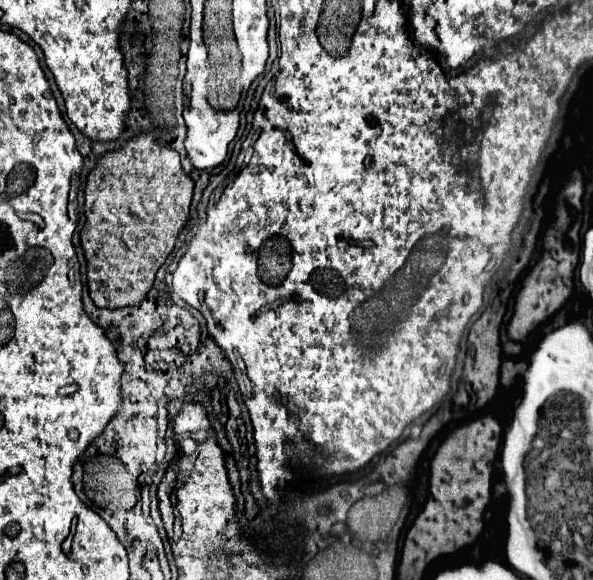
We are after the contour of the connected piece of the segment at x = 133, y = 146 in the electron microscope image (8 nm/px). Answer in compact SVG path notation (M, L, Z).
M139 135L137 139L133 139L131 143L127 143L123 149L119 149L115 153L107 153L107 155L103 155L97 161L95 169L87 175L87 187L85 187L85 217L87 217L87 223L85 223L83 231L81 231L81 245L85 249L85 257L87 257L87 263L89 263L89 295L91 295L93 303L97 307L119 309L119 307L127 307L127 305L137 305L149 293L149 289L153 287L153 281L155 281L155 273L165 263L165 261L159 261L159 259L165 259L173 251L175 239L177 239L179 231L183 229L183 225L189 219L191 197L193 197L193 181L181 169L179 155L175 151L171 151L171 149L165 149L165 147L157 145L155 139L153 139L153 135Z

